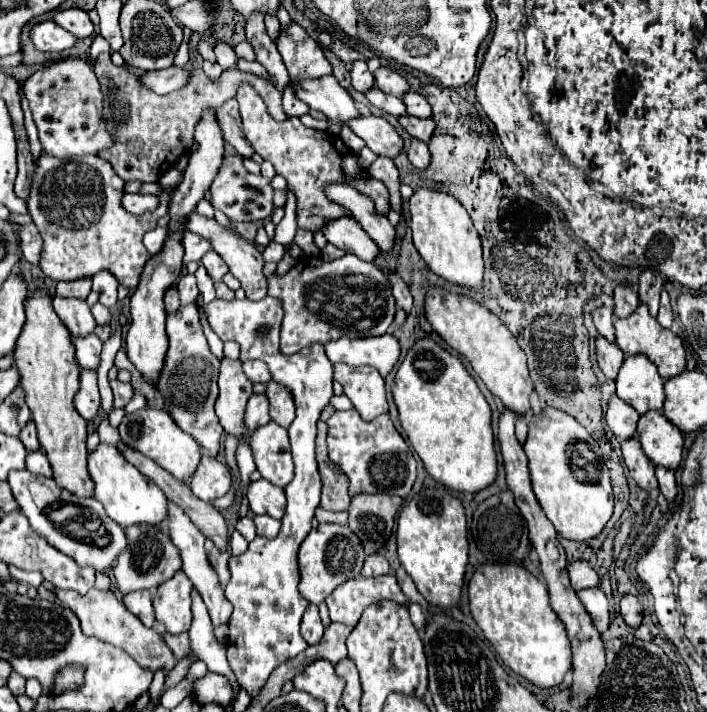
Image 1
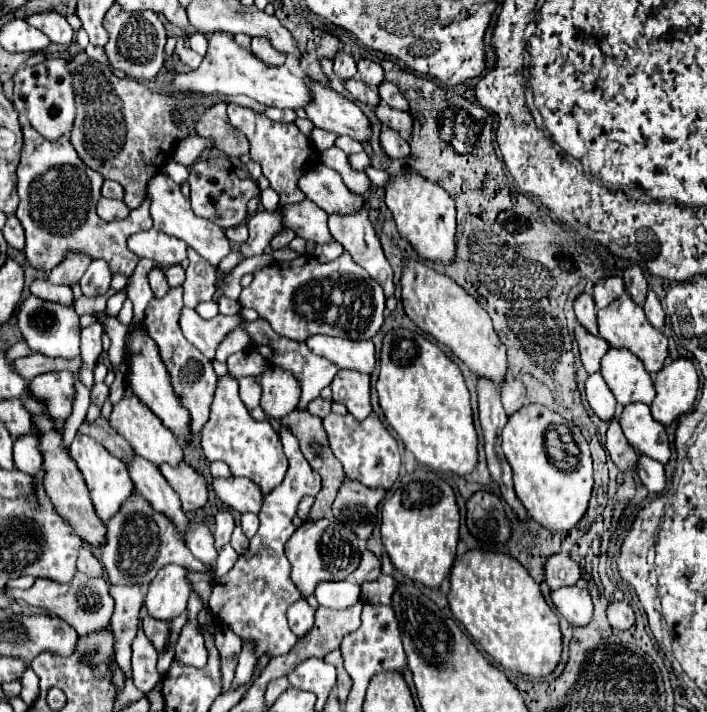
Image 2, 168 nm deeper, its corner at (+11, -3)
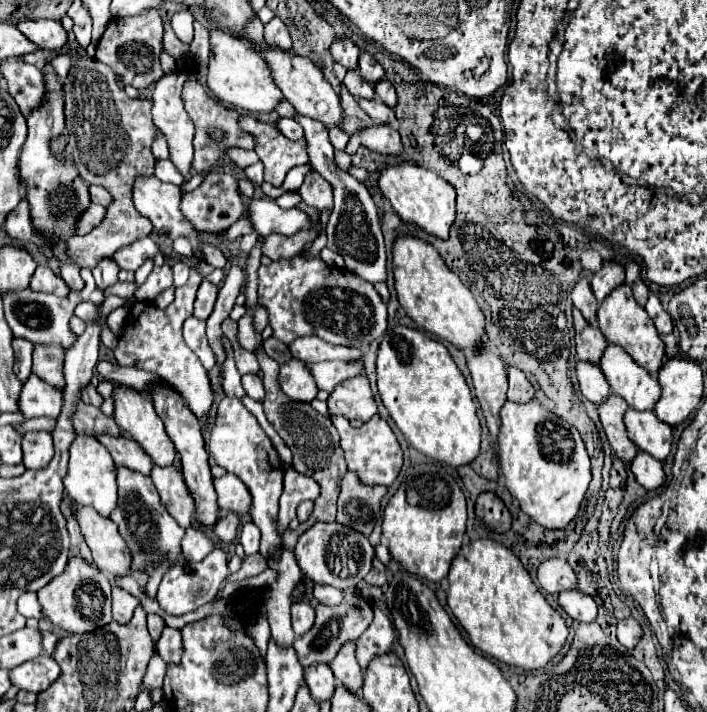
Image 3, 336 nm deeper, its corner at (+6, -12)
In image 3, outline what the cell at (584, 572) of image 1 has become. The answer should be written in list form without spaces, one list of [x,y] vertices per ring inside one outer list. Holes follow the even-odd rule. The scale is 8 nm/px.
[[[550,558],[538,566],[538,582],[546,592],[558,594],[576,588],[576,574],[566,560]]]

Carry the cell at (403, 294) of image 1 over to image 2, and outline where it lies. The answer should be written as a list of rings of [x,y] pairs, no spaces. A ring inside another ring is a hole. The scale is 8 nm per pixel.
[[[365,205],[363,211],[355,215],[329,215],[329,229],[337,243],[341,243],[343,249],[353,257],[353,261],[383,287],[387,297],[393,297],[393,271],[369,221],[369,205]]]

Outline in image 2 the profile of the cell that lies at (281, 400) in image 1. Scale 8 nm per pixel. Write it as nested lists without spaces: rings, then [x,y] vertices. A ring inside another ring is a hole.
[[[269,367],[259,381],[263,395],[261,395],[261,407],[267,417],[281,419],[283,415],[289,415],[297,403],[299,403],[299,383],[289,371]]]

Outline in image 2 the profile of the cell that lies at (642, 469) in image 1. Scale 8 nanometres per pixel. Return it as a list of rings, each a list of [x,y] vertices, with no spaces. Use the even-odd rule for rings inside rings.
[[[613,419],[613,421],[609,423],[605,447],[607,447],[607,453],[611,455],[613,463],[615,463],[623,473],[627,473],[627,471],[633,471],[633,473],[635,473],[635,471],[637,471],[637,459],[639,459],[639,455],[637,455],[635,449],[627,443],[627,439],[625,439],[625,435],[623,435],[617,419]]]

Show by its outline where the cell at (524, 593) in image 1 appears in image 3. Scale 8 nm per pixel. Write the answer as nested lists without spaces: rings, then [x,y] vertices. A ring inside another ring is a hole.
[[[476,540],[458,550],[448,572],[446,594],[452,614],[468,632],[470,642],[500,662],[536,670],[546,666],[566,642],[564,618],[538,592],[520,558],[496,540]]]

